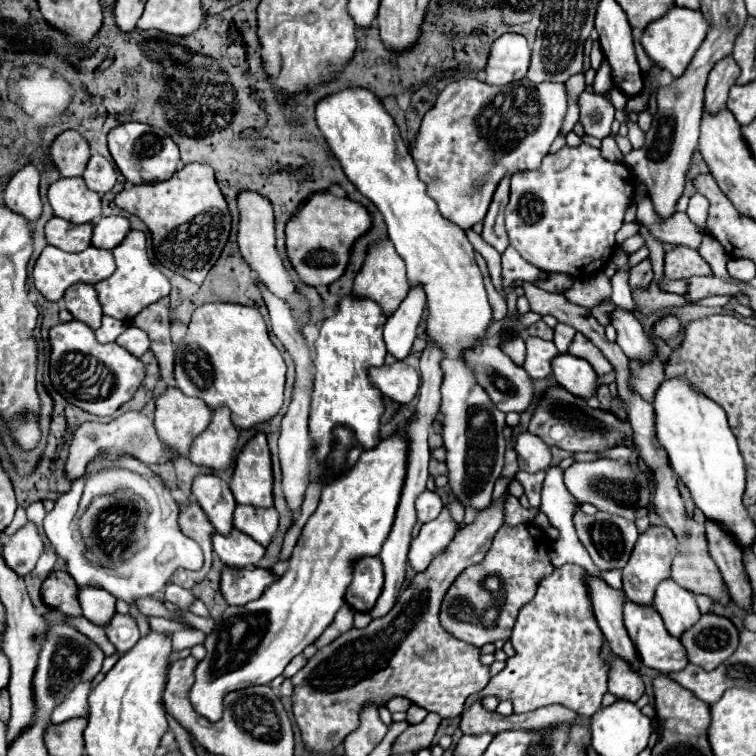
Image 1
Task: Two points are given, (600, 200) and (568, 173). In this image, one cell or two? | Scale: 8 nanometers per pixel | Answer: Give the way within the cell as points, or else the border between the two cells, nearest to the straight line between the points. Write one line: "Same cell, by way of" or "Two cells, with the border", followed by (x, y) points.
Same cell, by way of (586, 184)

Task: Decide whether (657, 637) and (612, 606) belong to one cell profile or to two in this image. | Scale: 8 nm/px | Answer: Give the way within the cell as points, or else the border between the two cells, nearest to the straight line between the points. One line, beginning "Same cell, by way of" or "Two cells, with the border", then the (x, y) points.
Two cells, with the border (625, 598), (623, 622), (638, 652), (641, 664)

